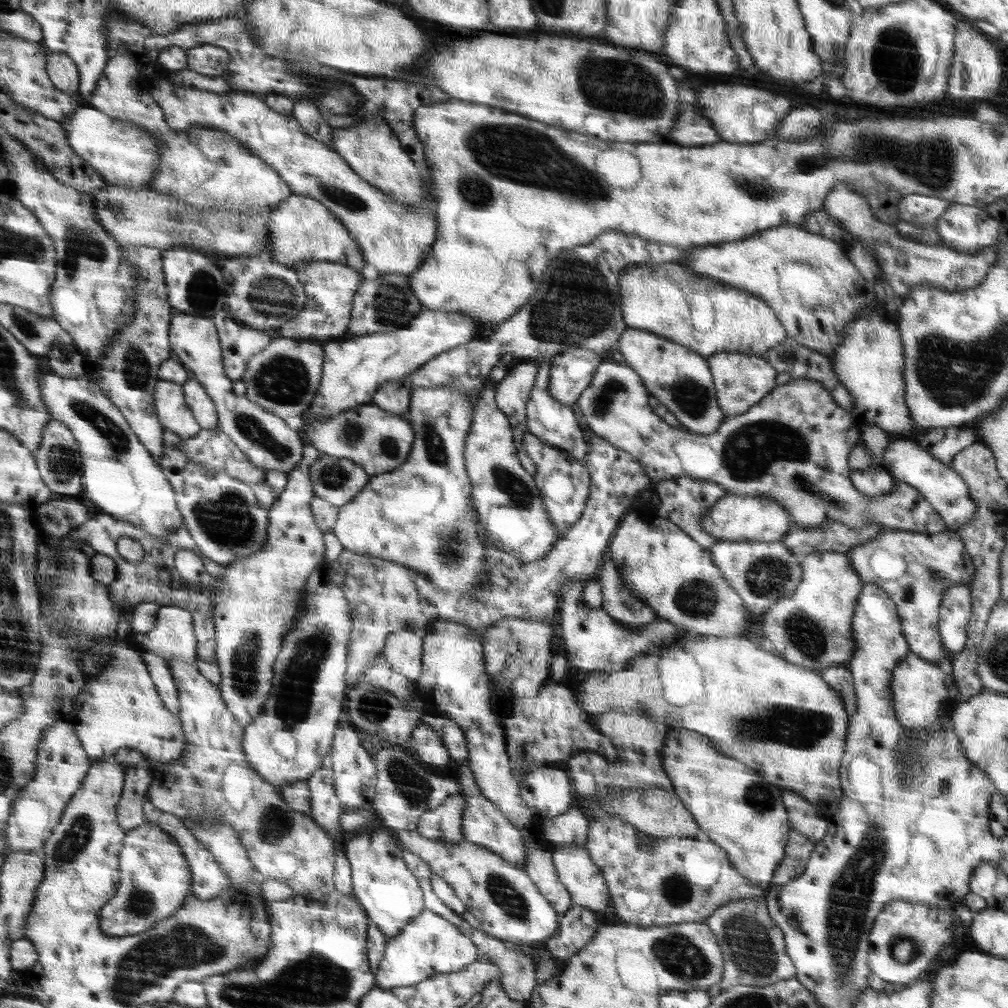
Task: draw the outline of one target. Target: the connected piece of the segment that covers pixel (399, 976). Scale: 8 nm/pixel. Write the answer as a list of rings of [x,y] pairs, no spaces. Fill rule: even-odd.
[[[425,909],[414,921],[409,922],[397,938],[386,941],[375,982],[381,989],[415,986],[436,974],[456,973],[479,960],[478,946],[468,935],[464,935],[454,923]]]

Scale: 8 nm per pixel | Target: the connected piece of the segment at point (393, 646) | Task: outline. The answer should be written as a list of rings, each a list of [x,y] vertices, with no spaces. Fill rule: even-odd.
[[[400,629],[387,638],[384,659],[390,663],[392,670],[414,682],[423,674],[423,645],[420,634]]]

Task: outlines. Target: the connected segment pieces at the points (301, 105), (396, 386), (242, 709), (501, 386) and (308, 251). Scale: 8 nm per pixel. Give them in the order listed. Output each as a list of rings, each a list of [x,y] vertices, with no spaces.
[[[296,98],[294,99],[292,114],[300,121],[303,130],[306,130],[315,139],[332,146],[332,132],[334,132],[334,128],[323,118],[316,102]]]
[[[407,376],[398,380],[392,379],[384,385],[380,385],[380,389],[375,392],[372,404],[385,411],[391,411],[394,415],[405,416],[410,409],[412,386],[413,384]]]
[[[306,445],[303,449],[303,461],[287,474],[287,486],[278,496],[278,500],[269,508],[268,536],[266,546],[251,554],[248,559],[228,565],[228,574],[224,578],[214,578],[212,574],[204,574],[206,594],[216,603],[216,624],[218,631],[218,659],[223,672],[222,693],[228,709],[232,710],[240,725],[252,724],[263,710],[266,698],[272,689],[274,663],[286,633],[292,629],[296,612],[300,609],[300,592],[307,584],[307,578],[319,567],[325,567],[326,543],[323,530],[312,513],[311,502],[315,498],[311,465],[323,454],[316,447]]]
[[[538,359],[523,360],[510,370],[494,389],[496,404],[511,425],[514,447],[518,451],[520,463],[533,476],[538,467],[523,448],[523,437],[528,432],[527,402],[530,400],[532,389],[535,388],[538,372]]]
[[[292,194],[282,204],[270,210],[268,223],[268,249],[272,260],[284,266],[296,265],[300,261],[332,261],[350,266],[360,273],[366,266],[362,249],[352,234],[328,206],[310,195]]]

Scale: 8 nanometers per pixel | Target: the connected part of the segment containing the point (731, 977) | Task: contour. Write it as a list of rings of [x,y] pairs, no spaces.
[[[765,898],[733,900],[717,909],[705,922],[717,936],[725,960],[725,978],[719,982],[721,992],[732,986],[775,985],[797,976],[797,968],[786,953],[785,935],[767,910]]]

